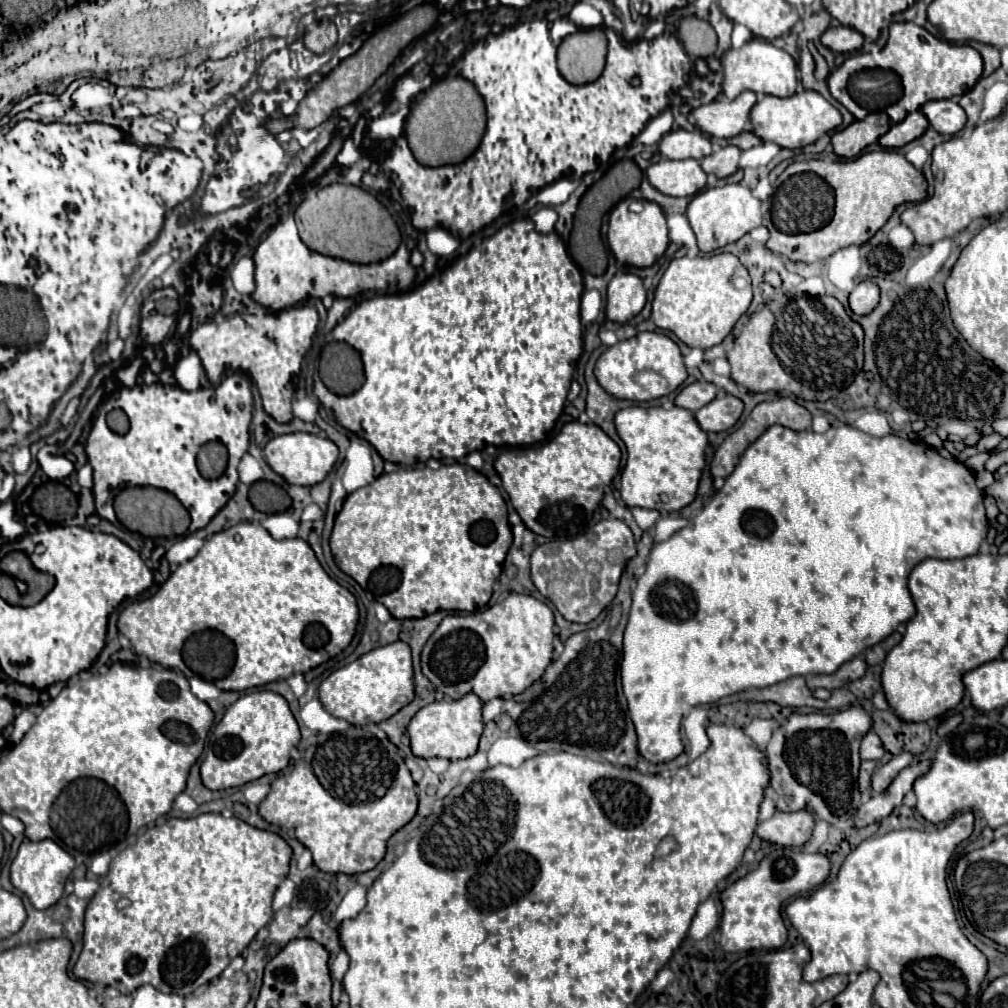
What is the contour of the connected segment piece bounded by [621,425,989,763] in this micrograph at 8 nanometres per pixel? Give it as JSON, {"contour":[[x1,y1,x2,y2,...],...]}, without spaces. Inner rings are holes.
{"contour":[[781,425,769,427,743,451,735,471,725,479,723,489,715,493,711,503,699,515,695,515,687,527,651,549,647,571,637,579,623,639,621,679,629,703,629,715,633,717,639,737,639,753,651,763,671,761,683,753,681,719,687,713,687,707,715,703,725,695,733,695,749,687,767,687,789,679,791,675,805,677,817,673,835,673,845,661,865,651,867,647,881,643,897,629,899,623,909,621,917,613,907,579,919,561,927,557,963,559,975,555,981,541,987,537,987,529,989,523,983,505,983,491,979,489,977,495,973,471,955,459,941,457,925,443,913,443,899,435,877,439,851,425,831,427,825,433,791,431]]}

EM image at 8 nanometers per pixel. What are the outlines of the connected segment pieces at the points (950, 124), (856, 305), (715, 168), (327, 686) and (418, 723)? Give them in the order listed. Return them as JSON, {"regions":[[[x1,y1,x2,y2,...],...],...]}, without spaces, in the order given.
{"regions":[[[951,99,929,101,921,107,921,111,929,119,929,125,941,135,959,133,967,121,961,105,957,101,951,101]],[[861,281,849,295,849,307,855,315,869,315,879,301,879,289,873,281]],[[733,145,721,147,719,151,701,159,701,169,707,175,715,175,717,179,725,179,737,171,739,153,741,153,739,147,733,147]],[[395,641,385,647,373,649,361,655,357,661,333,671,319,687,319,701,337,719,351,725,363,725,363,721,381,723,393,717,399,709,413,699,413,667,409,645]],[[469,693,457,701,443,699,443,701,435,701,435,703,425,705,423,709,419,709,407,727,413,755,423,757,423,759,445,757,451,761,467,759,467,757,475,755,481,733,483,733,481,707,483,707,483,703,479,701,479,697,475,693]]]}

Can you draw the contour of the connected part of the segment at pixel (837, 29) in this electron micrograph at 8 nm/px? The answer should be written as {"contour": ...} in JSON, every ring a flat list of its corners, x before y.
{"contour":[[835,25,829,27,823,35,821,35,821,43,831,49,833,53,853,53,859,51,863,45,863,35,851,27,843,27,843,25]]}

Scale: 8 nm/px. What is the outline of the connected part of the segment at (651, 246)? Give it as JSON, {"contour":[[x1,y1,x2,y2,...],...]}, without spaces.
{"contour":[[623,199,609,215,609,231,607,231,607,243,615,259,629,267,651,267,667,249,669,237,667,237,667,223,661,207,657,203,645,201,641,213,629,213,629,199]]}

